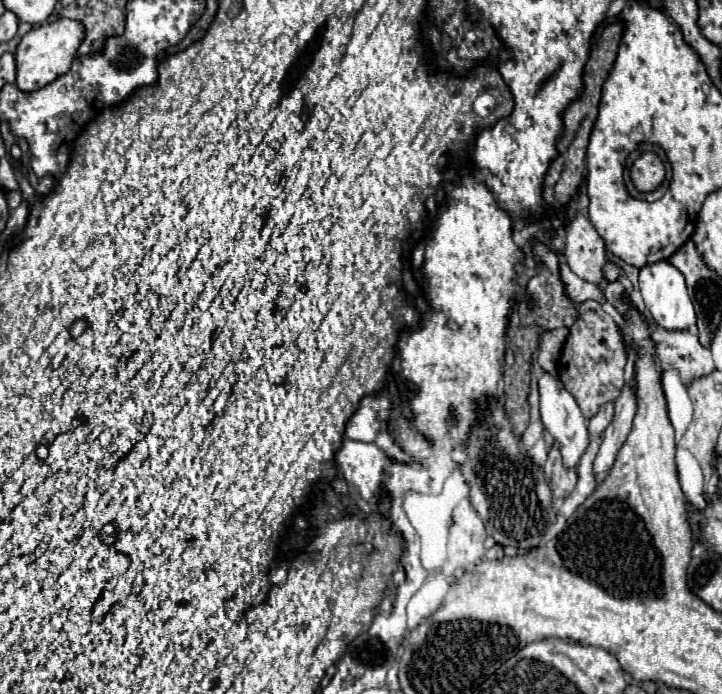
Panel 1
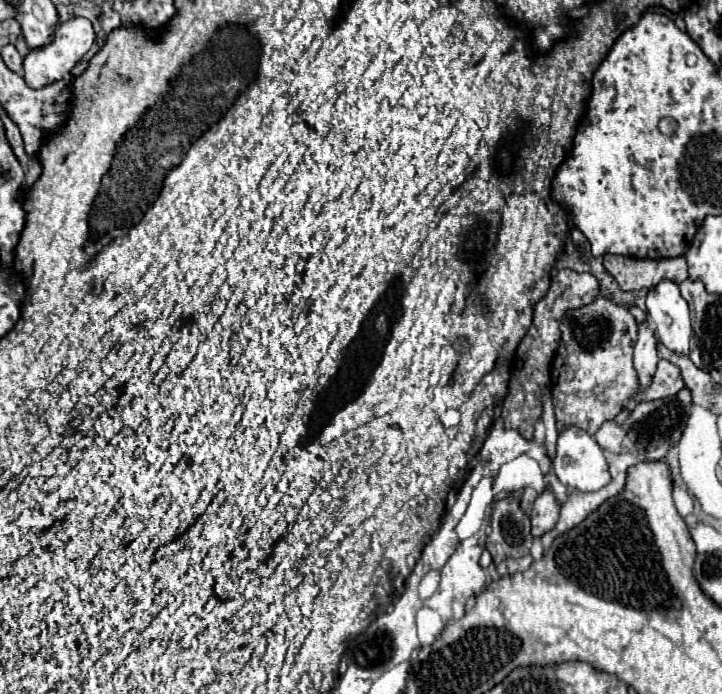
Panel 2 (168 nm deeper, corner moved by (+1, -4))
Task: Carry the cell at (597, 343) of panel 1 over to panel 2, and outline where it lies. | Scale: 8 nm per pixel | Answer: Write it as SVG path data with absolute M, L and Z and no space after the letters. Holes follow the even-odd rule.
M598 297L586 307L570 309L562 317L562 341L552 363L552 399L556 411L556 425L578 425L594 435L604 421L616 417L624 405L632 401L654 401L674 397L682 389L682 377L674 365L658 363L654 381L646 393L638 391L636 373L632 367L632 349L638 335L638 325L628 309L616 305L608 297Z

